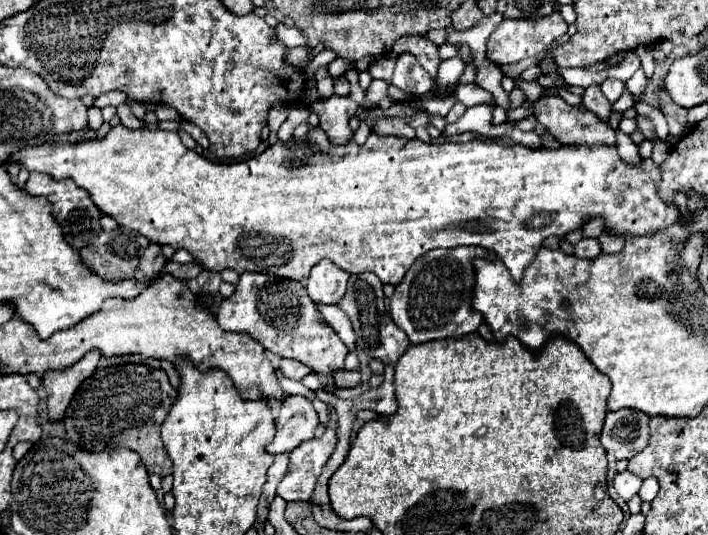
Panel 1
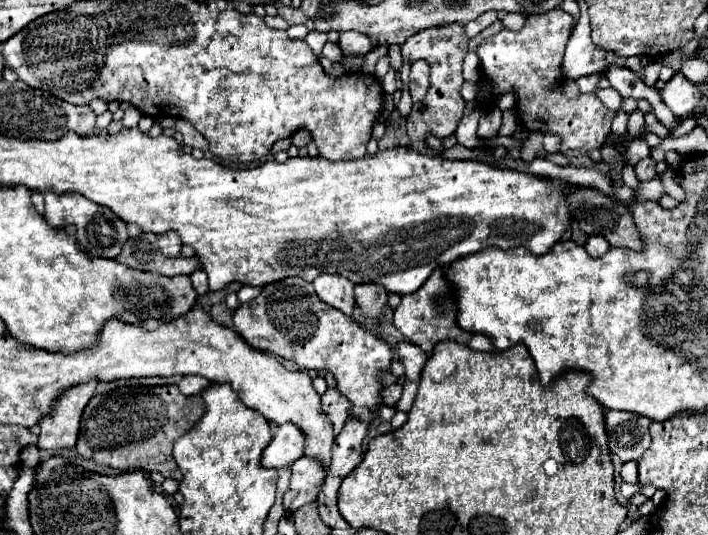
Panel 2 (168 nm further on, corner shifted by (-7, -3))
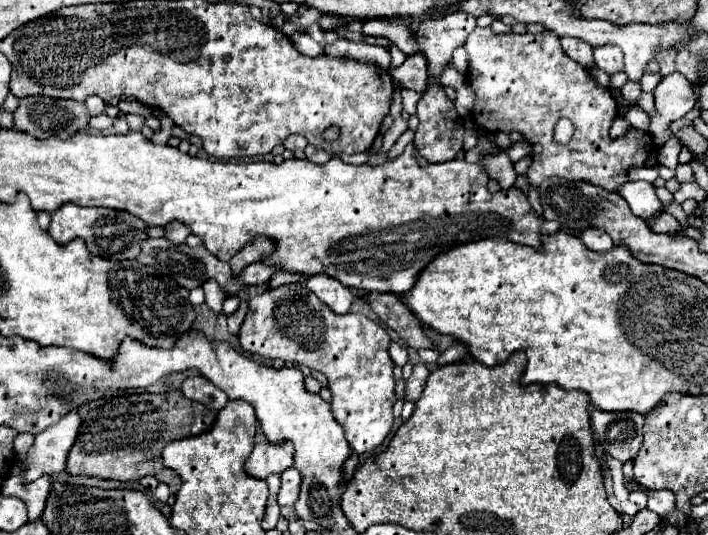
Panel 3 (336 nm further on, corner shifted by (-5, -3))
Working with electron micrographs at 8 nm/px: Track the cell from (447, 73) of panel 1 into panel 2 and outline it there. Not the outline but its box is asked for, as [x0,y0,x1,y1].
[464,52,480,82]

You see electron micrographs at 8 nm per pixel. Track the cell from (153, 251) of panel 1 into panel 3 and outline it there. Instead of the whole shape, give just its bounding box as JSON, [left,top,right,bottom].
[164,222,190,244]

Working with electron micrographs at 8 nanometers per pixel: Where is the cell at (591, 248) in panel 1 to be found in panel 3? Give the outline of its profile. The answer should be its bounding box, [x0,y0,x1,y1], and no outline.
[580,228,614,252]

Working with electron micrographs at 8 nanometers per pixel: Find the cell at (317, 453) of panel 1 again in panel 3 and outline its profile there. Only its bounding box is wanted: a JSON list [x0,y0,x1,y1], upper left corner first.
[278,468,302,506]

